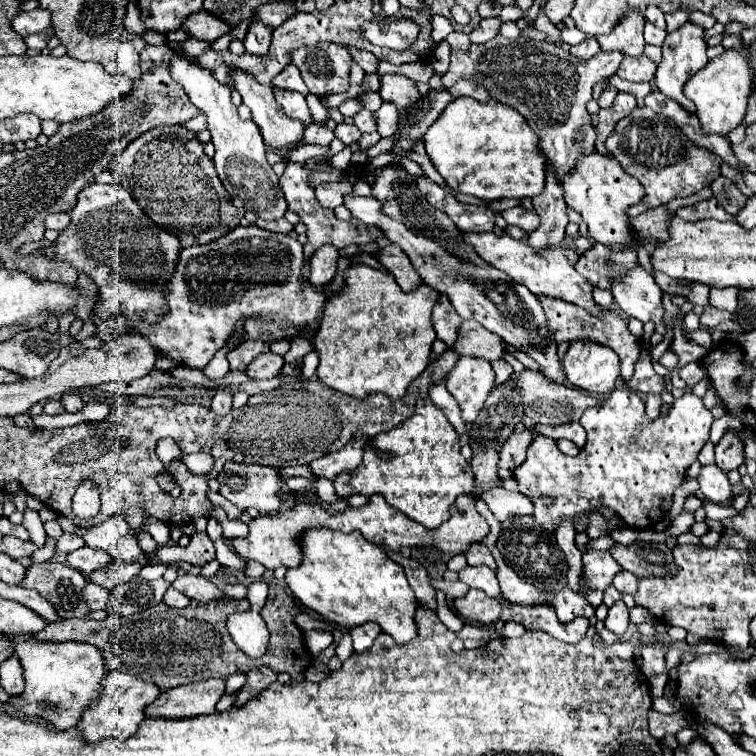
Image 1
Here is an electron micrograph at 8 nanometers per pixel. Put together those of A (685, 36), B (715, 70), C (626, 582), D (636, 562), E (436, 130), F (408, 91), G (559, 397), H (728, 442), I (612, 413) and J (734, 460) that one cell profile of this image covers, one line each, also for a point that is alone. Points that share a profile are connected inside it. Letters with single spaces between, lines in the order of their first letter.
A
B
C
D
E
F
G
H J
I

